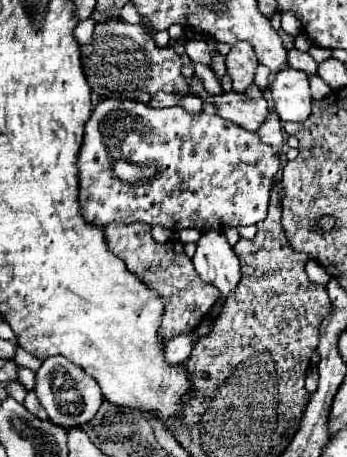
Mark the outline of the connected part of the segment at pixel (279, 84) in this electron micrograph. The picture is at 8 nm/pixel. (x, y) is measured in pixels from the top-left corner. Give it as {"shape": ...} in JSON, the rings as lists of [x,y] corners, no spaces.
{"shape":[[[286,66],[272,82],[272,98],[274,110],[280,114],[282,122],[304,122],[312,112],[308,74]]]}

